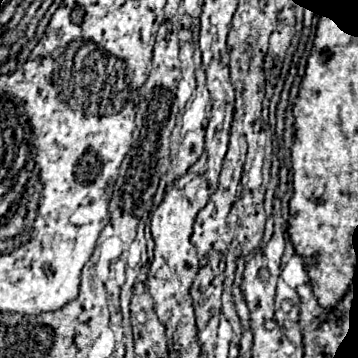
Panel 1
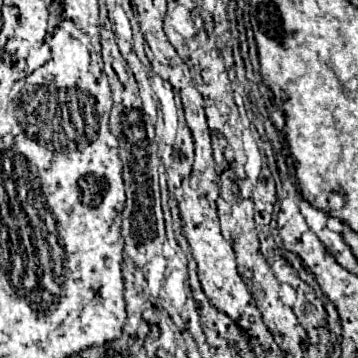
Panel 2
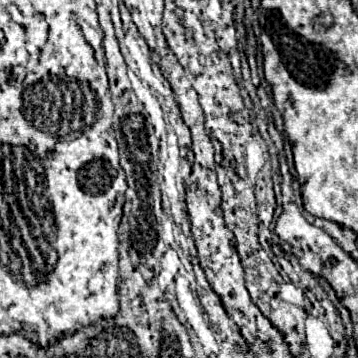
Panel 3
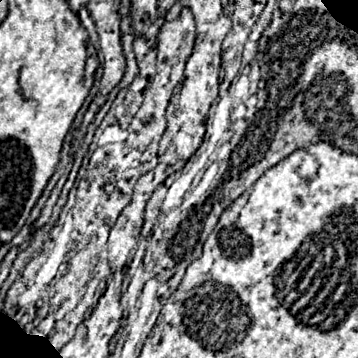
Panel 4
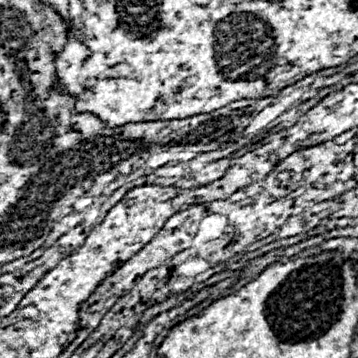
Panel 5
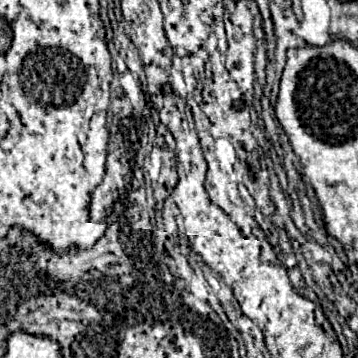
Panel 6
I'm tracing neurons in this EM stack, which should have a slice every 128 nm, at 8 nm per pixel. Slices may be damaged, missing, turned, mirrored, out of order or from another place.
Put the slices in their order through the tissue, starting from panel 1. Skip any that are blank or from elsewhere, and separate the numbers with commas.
1, 2, 3, 4, 5, 6

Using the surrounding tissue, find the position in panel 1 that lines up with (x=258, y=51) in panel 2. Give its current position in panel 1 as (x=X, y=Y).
(x=304, y=95)

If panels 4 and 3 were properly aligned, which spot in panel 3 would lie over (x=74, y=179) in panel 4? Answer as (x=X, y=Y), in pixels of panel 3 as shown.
(x=260, y=112)

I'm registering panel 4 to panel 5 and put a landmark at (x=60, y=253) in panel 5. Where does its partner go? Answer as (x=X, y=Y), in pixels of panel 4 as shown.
(x=227, y=48)

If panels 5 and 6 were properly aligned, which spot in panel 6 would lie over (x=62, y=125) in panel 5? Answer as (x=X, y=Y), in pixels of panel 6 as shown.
(x=111, y=282)

